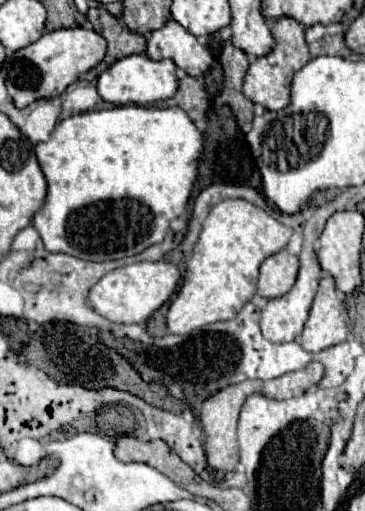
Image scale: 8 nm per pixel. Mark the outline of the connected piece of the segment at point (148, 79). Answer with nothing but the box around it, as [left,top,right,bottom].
[97,53,177,105]

